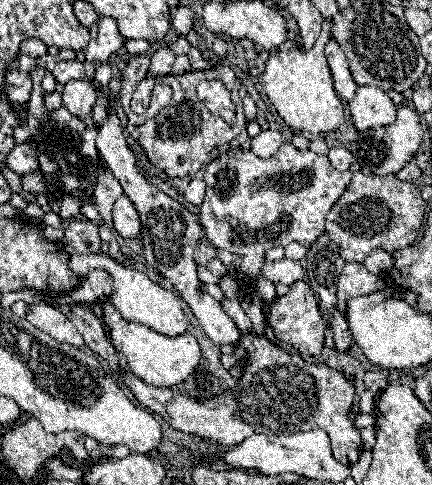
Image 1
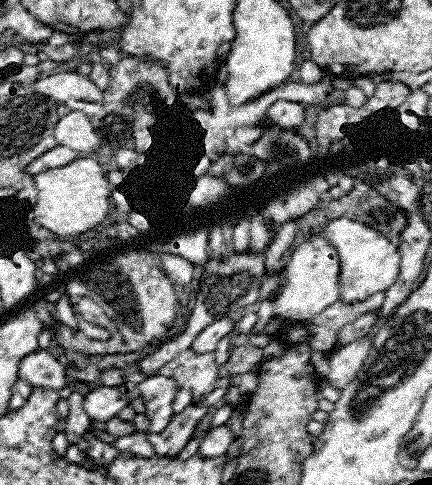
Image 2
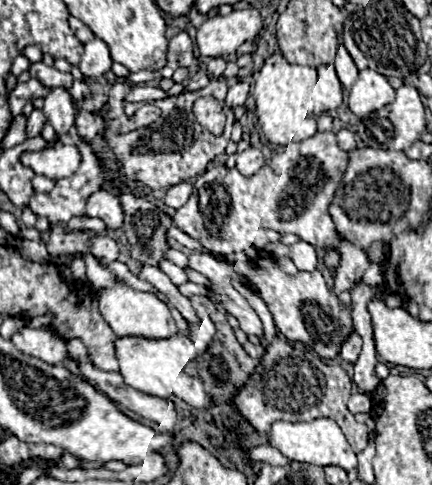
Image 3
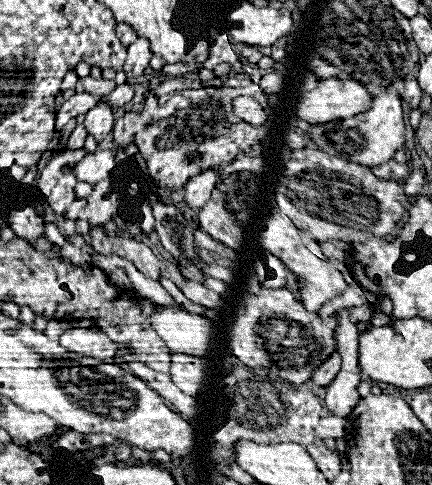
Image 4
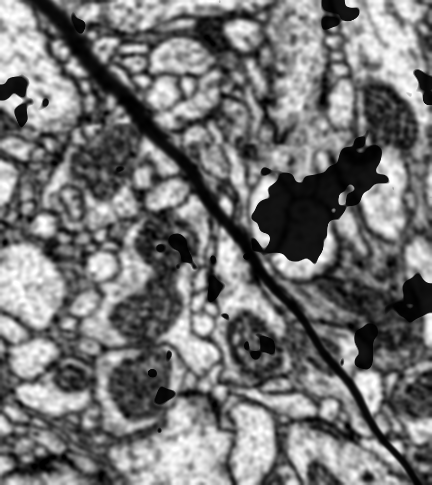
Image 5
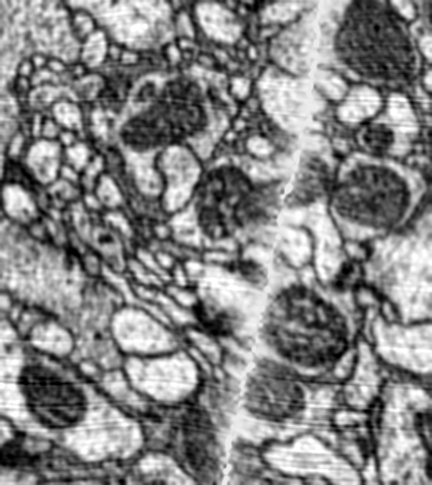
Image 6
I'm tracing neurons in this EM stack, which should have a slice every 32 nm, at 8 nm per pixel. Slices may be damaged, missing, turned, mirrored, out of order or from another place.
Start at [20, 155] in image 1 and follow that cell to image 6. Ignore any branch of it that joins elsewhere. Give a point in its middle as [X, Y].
[44, 157]

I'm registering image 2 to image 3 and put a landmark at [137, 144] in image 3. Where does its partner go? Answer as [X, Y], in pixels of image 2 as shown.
[131, 329]

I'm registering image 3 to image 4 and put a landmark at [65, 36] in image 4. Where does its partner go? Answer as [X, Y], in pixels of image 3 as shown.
[12, 18]

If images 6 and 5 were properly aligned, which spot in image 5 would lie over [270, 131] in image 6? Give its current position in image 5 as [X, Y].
[75, 272]

